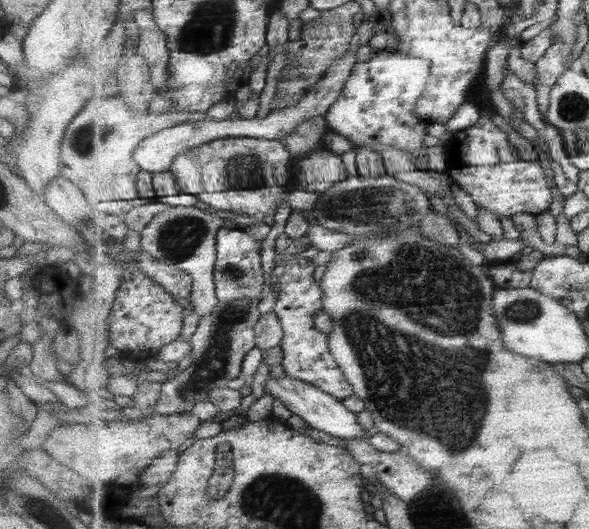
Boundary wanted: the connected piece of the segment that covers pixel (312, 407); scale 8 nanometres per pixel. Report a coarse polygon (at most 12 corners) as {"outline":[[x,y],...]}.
{"outline":[[267,378],[264,393],[308,427],[365,439],[358,413],[313,383]]}

